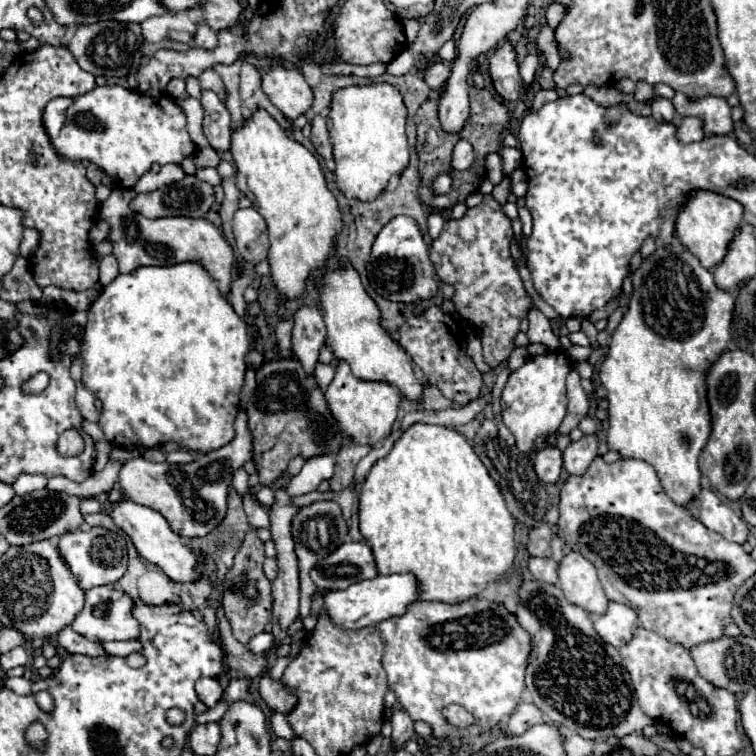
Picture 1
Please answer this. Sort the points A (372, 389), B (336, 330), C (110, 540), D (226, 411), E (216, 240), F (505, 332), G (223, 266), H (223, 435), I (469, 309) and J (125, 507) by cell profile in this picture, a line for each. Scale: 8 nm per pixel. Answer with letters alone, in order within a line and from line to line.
A
B
C
D H
E G
F I
J

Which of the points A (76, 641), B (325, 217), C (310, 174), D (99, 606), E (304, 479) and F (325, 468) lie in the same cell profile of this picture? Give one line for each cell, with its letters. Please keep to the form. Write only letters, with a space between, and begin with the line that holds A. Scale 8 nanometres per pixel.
A
B C
D
E F

